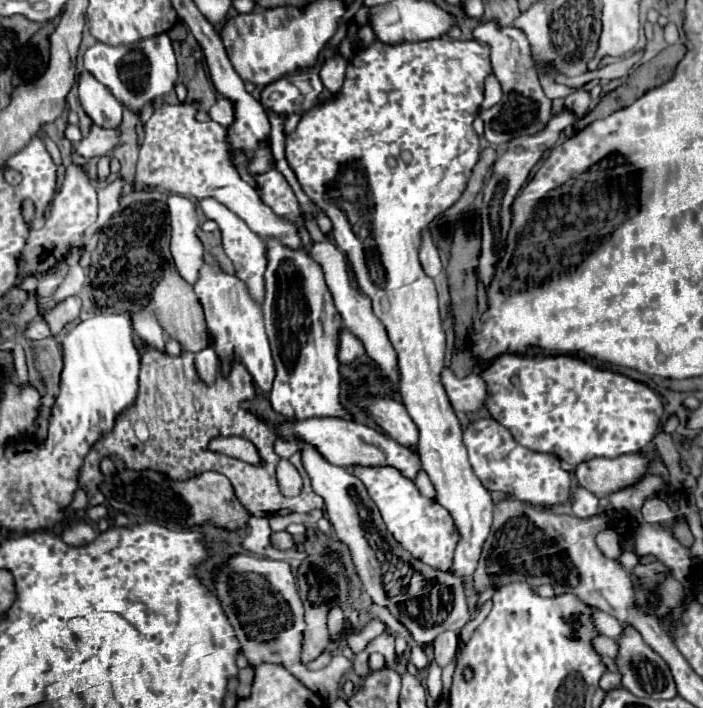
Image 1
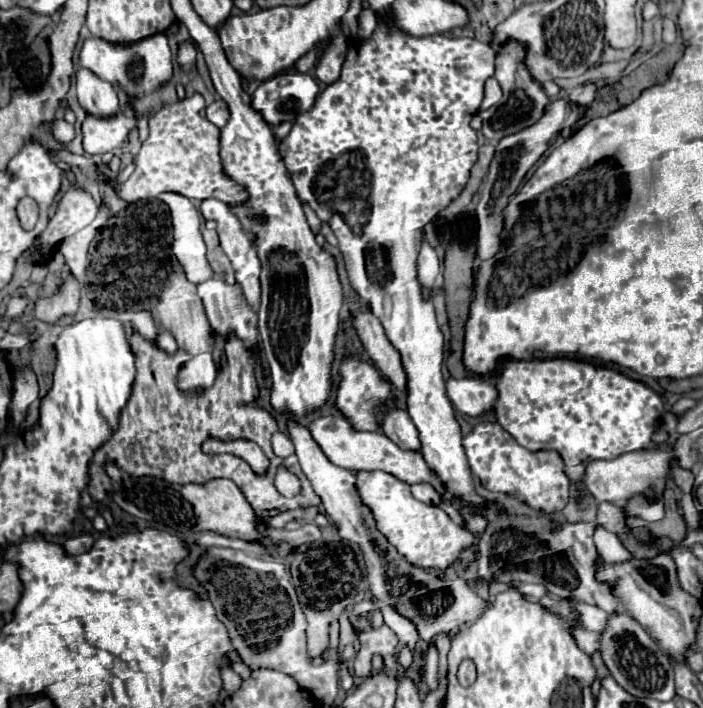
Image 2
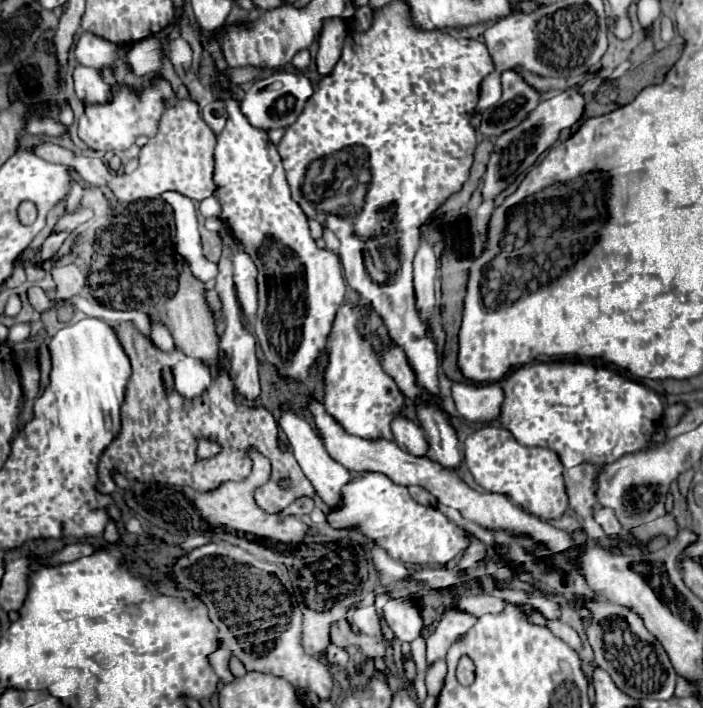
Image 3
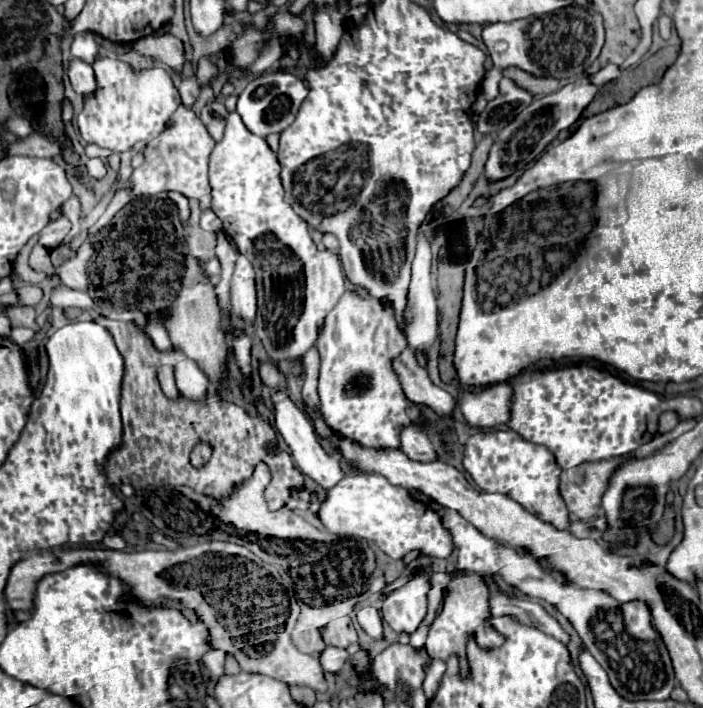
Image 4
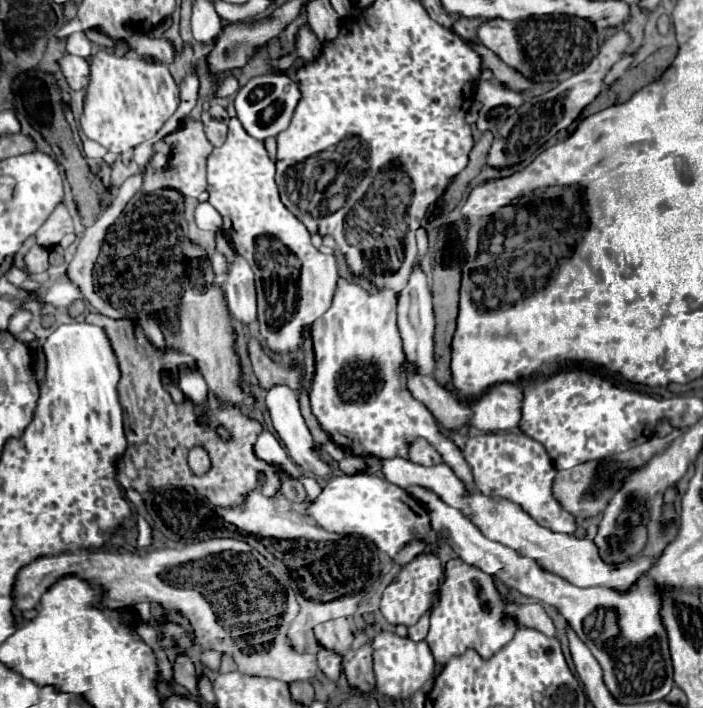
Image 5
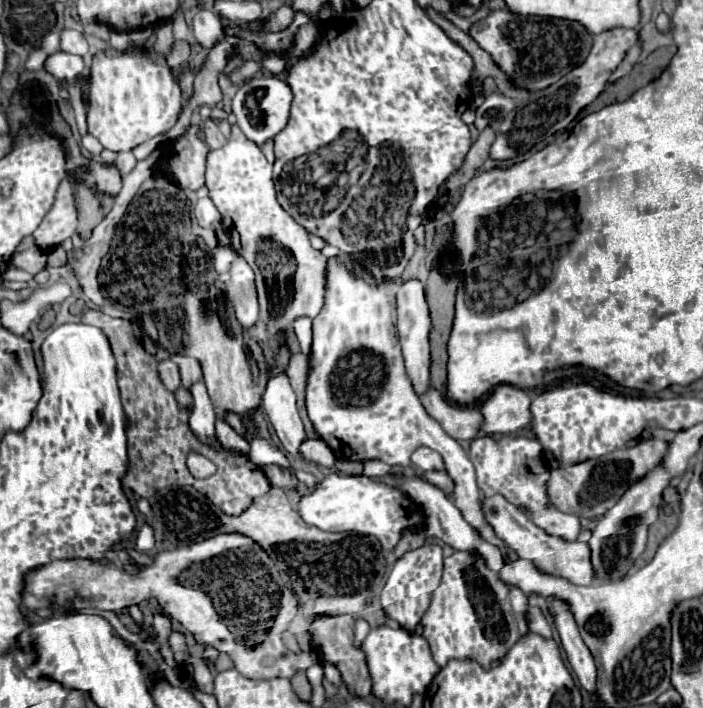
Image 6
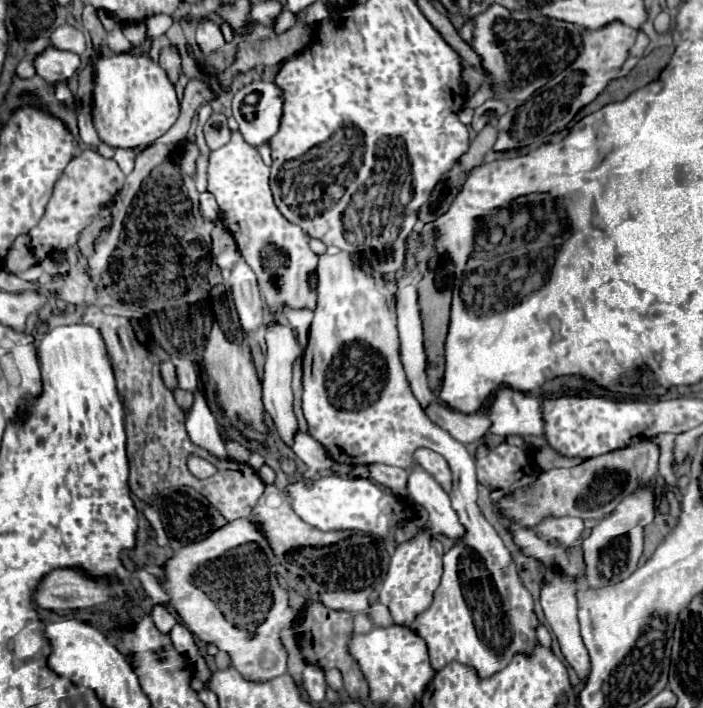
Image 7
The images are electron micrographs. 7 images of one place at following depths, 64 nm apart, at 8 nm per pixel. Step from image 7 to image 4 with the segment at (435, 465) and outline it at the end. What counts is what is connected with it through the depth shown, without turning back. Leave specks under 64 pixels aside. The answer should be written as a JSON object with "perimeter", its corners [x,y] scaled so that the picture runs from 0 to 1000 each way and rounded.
{"perimeter":[[[575,602],[569,610],[569,633],[572,638],[586,647],[586,650],[597,650],[597,653],[612,653],[620,650],[623,641],[615,630],[615,624],[609,621],[609,616],[595,607],[592,602]]]}

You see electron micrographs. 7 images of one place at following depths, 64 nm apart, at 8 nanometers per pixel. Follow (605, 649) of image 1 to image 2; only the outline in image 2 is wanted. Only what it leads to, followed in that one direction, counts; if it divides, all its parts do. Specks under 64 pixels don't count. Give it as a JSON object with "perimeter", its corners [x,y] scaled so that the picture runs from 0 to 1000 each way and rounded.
{"perimeter":[[[825,887],[825,890],[817,890],[814,893],[822,912],[834,921],[834,924],[848,924],[853,921],[853,893],[839,893],[834,887]]]}

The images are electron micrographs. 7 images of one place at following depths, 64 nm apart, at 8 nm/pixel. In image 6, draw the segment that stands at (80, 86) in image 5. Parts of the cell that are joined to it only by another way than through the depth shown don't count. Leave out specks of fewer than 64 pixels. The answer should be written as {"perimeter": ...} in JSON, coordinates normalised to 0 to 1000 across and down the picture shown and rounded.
{"perimeter":[[[77,73],[74,79],[68,79],[63,96],[74,107],[88,110],[94,119],[105,119],[111,113],[111,105],[117,105],[117,99],[119,99],[119,85],[114,79],[105,79],[105,76]]]}

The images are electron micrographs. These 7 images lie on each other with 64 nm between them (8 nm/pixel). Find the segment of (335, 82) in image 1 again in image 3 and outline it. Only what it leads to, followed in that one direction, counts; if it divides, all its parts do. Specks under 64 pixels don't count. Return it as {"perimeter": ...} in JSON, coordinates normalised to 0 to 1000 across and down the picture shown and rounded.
{"perimeter":[[[469,25],[461,31],[461,42],[455,48],[455,71],[450,76],[450,96],[455,107],[467,107],[467,102],[472,102],[478,93],[478,85],[484,85],[489,54],[492,37],[486,25]]]}

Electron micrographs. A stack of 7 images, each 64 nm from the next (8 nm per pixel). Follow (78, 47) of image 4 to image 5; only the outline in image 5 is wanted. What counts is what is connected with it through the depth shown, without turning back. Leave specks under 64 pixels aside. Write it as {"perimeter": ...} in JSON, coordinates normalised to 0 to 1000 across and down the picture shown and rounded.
{"perimeter":[[[105,45],[105,48],[97,51],[94,71],[97,71],[97,76],[128,82],[128,76],[131,76],[131,59],[125,56],[125,51],[119,45]]]}

